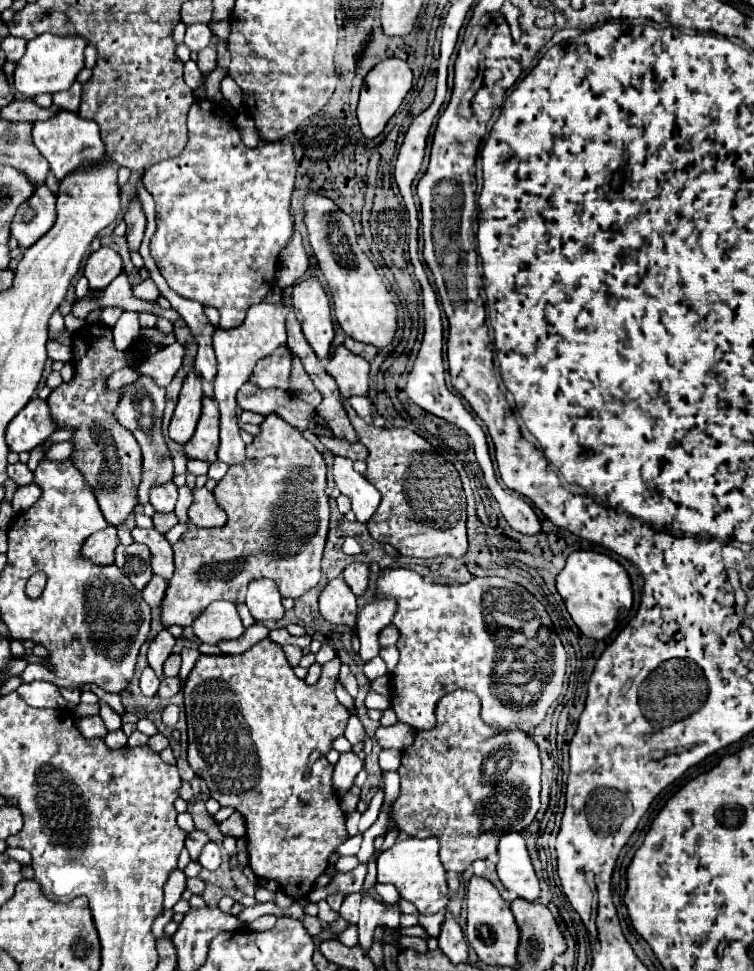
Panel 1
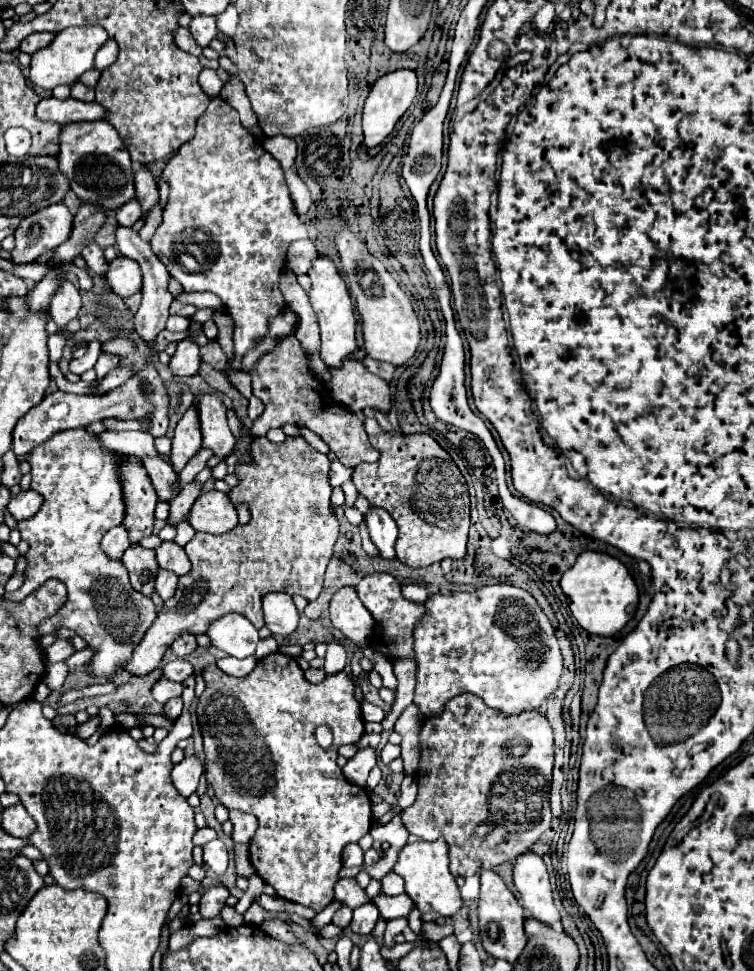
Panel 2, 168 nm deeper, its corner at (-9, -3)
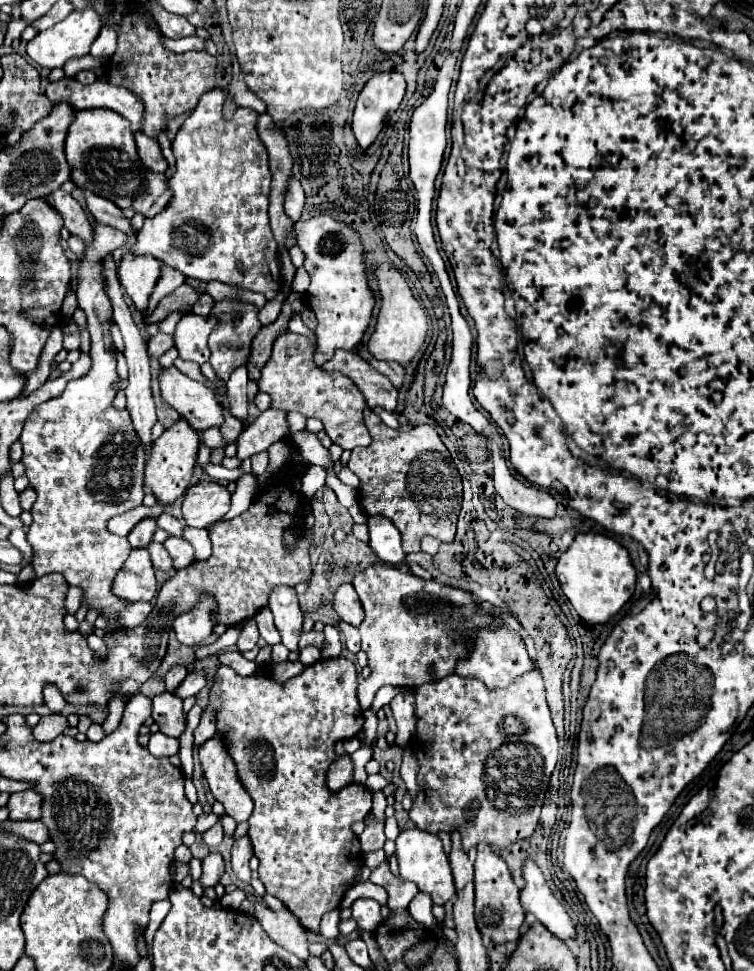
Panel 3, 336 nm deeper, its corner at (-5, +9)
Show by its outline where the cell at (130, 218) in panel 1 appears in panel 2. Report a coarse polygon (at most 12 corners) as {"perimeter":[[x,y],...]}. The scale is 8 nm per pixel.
{"perimeter":[[148,167],[136,177],[136,199],[146,213],[158,203],[158,183]]}

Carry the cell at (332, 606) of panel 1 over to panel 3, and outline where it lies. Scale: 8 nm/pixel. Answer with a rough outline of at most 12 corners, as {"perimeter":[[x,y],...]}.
{"perimeter":[[350,583],[334,593],[336,615],[360,625],[364,609]]}

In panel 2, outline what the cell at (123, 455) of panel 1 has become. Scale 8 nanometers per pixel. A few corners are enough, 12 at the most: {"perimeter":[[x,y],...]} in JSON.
{"perimeter":[[140,461],[120,463],[132,545],[154,529],[158,497]]}

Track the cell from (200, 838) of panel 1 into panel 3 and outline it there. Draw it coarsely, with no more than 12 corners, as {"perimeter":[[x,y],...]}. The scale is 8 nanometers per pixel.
{"perimeter":[[202,813],[194,831],[204,833],[218,817],[214,813]]}

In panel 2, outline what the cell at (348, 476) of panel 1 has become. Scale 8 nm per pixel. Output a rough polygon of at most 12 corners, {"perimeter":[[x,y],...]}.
{"perimeter":[[384,509],[366,515],[372,543],[382,559],[396,559],[398,529]]}

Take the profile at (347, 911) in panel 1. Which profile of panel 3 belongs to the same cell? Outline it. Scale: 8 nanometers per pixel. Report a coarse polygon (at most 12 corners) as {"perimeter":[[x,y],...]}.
{"perimeter":[[372,899],[352,903],[358,927],[374,931],[382,923],[380,905]]}

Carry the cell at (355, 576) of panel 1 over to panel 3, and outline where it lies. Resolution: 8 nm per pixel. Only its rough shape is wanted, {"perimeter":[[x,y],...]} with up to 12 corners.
{"perimeter":[[374,565],[352,585],[358,629],[382,685],[418,689],[450,675],[480,625],[466,591]]}

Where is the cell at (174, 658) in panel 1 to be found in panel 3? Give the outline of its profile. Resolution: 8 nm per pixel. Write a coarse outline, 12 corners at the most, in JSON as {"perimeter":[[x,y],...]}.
{"perimeter":[[184,665],[168,669],[164,681],[166,691],[174,691],[186,677]]}

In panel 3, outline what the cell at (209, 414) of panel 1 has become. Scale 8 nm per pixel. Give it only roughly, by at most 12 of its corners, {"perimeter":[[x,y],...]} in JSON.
{"perimeter":[[174,365],[160,373],[164,403],[192,429],[224,423],[206,385]]}

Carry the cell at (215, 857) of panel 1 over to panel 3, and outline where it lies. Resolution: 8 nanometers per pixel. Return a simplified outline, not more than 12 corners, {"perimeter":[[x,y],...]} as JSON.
{"perimeter":[[216,823],[212,829],[202,833],[208,847],[218,847],[222,843],[224,831]]}

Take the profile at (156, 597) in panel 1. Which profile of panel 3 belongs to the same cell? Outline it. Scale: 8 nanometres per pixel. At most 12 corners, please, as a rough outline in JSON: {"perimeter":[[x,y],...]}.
{"perimeter":[[150,543],[154,569],[170,573],[172,559],[162,543]]}

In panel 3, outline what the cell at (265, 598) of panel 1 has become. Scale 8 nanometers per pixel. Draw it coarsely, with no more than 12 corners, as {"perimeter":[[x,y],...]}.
{"perimeter":[[276,587],[268,603],[282,643],[298,651],[302,611],[294,587]]}

